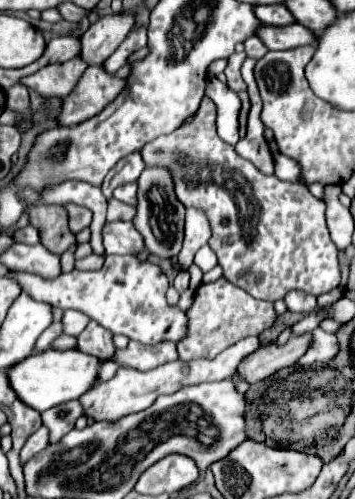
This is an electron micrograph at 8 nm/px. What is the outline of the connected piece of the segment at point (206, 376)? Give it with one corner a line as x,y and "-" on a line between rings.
250,336
240,340
238,344
226,348
224,352
220,352
216,358
206,358
206,360
176,360
176,362
168,362
164,366
158,366
154,370
148,372
140,372
134,368
120,368
116,372
116,376
108,382
96,384
94,388
90,388
90,392
80,396
80,404
84,408
84,414
96,422
106,420
106,422
114,422
120,420
128,414
134,412
142,412
146,408
150,408
154,404
154,400
162,394
174,394
180,388
192,386
192,384
202,384
202,382
214,382
214,380
224,380
224,378
232,378
236,374
236,368
240,364
242,358
246,358
250,352
254,352
260,346
260,338

